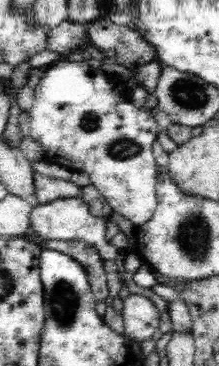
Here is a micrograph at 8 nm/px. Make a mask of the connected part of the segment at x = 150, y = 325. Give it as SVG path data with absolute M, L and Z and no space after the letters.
M131 293L124 301L122 309L124 334L133 343L151 339L159 330L161 315L152 300L140 294Z

